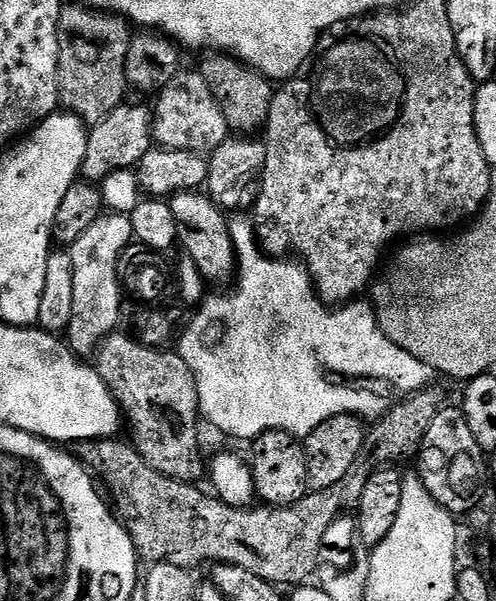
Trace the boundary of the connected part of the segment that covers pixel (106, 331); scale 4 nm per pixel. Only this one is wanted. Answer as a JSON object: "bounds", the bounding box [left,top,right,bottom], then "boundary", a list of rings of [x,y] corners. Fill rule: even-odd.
{"bounds":[65,214,134,358],"boundary":[[[104,214],[69,246],[73,258],[73,318],[67,327],[65,340],[80,358],[87,358],[90,352],[92,355],[103,339],[120,327],[125,312],[125,292],[119,282],[119,260],[124,250],[132,247],[134,240],[130,215]]]}

